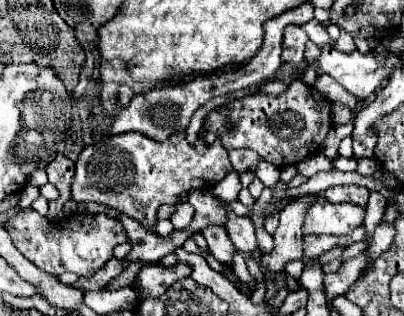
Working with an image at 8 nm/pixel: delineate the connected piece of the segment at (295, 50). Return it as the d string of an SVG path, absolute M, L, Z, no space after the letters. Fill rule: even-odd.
M289 25L283 33L283 49L281 49L281 61L289 65L299 65L303 61L305 43L309 39L305 37L305 31L297 25Z

